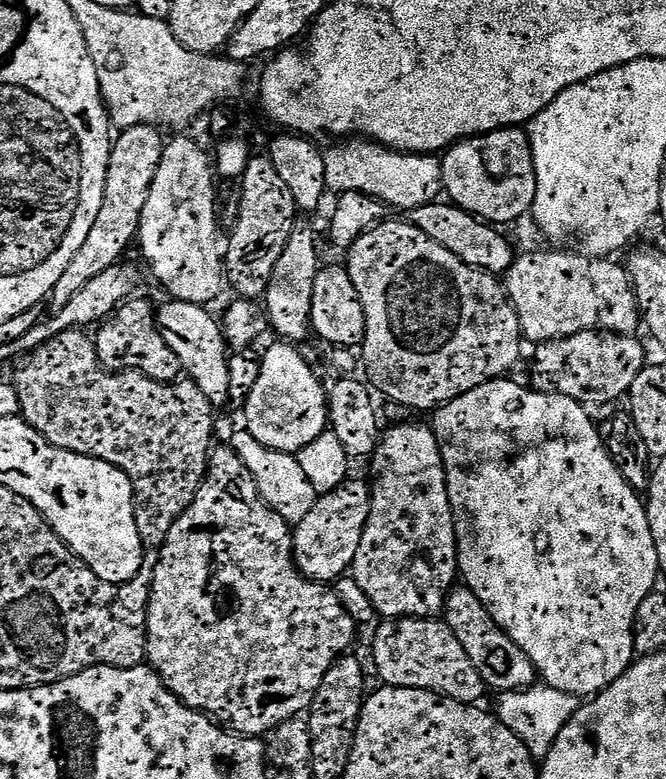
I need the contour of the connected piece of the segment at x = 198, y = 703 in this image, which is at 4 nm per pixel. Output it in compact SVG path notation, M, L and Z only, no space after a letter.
M230 446L217 447L208 457L208 472L196 491L193 504L170 528L169 536L161 546L157 568L154 570L152 589L149 592L147 663L152 671L160 676L161 683L187 708L212 717L213 720L226 726L227 731L235 732L238 736L264 738L267 737L267 732L282 727L299 712L300 715L307 713L314 702L314 694L318 694L318 686L322 686L322 678L326 678L330 666L334 666L337 660L351 649L348 647L356 640L358 625L339 604L333 589L307 580L296 569L296 561L292 558L292 533L290 525L260 499L260 491L256 488L250 470L246 470L236 452Z

